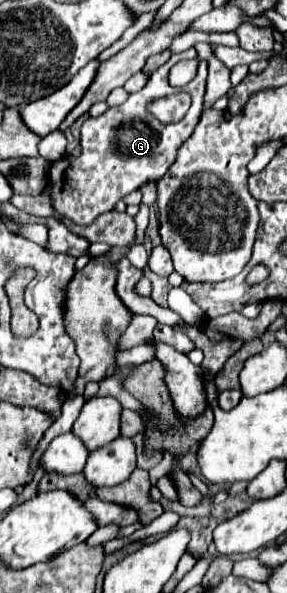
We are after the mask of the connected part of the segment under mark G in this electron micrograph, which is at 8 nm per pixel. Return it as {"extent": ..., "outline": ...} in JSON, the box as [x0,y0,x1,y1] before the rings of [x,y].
{"extent":[50,49,208,225],"outline":[[[188,49],[184,53],[172,55],[166,65],[156,69],[146,87],[140,89],[138,93],[130,95],[126,103],[120,107],[108,109],[100,117],[90,117],[82,125],[82,155],[80,157],[64,157],[62,159],[62,169],[60,161],[56,161],[50,167],[50,187],[52,187],[52,199],[56,199],[56,209],[64,211],[66,217],[80,225],[92,223],[100,213],[110,211],[124,195],[130,191],[136,191],[140,185],[148,181],[158,181],[164,177],[168,167],[176,159],[178,147],[192,135],[200,113],[202,113],[202,97],[204,97],[204,87],[206,87],[206,75],[208,75],[208,61],[202,61],[198,67],[196,77],[182,87],[182,91],[190,93],[192,97],[192,107],[186,113],[186,117],[178,123],[160,123],[150,111],[148,103],[166,97],[174,93],[174,87],[168,85],[168,71],[174,63],[182,59],[194,59],[196,51]]]}

